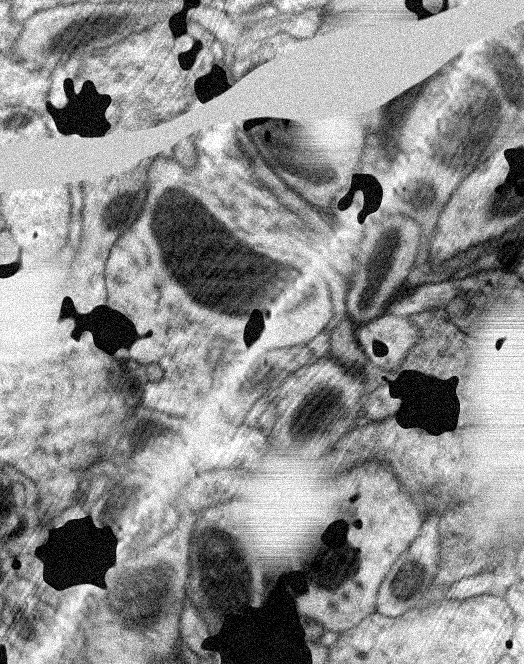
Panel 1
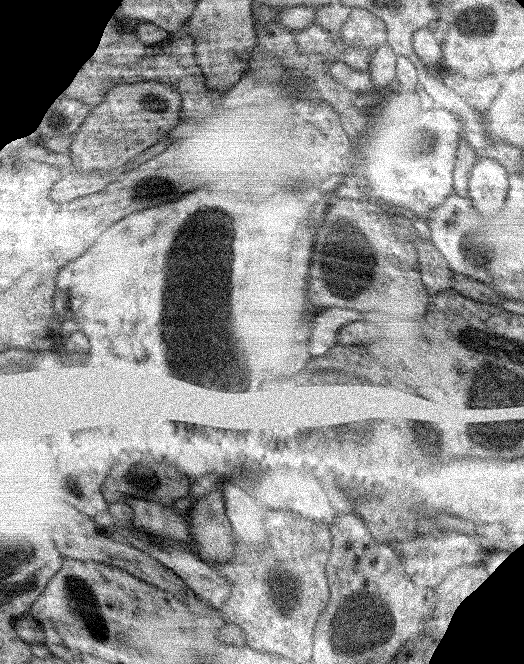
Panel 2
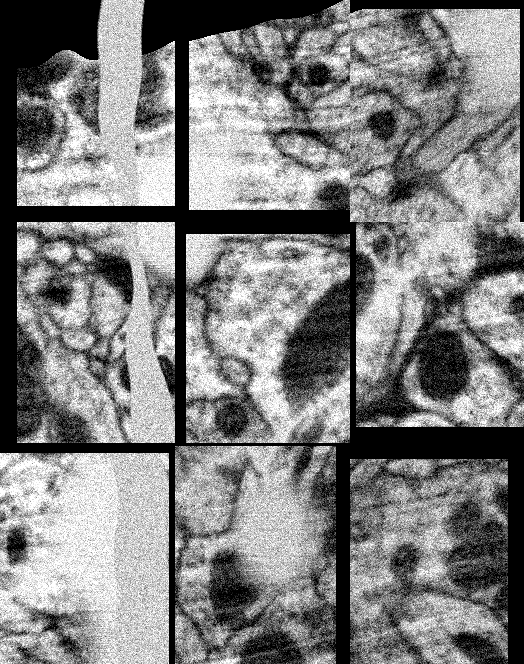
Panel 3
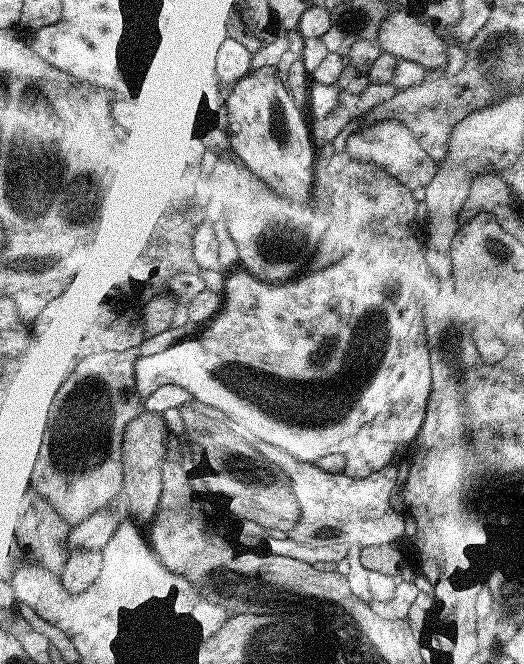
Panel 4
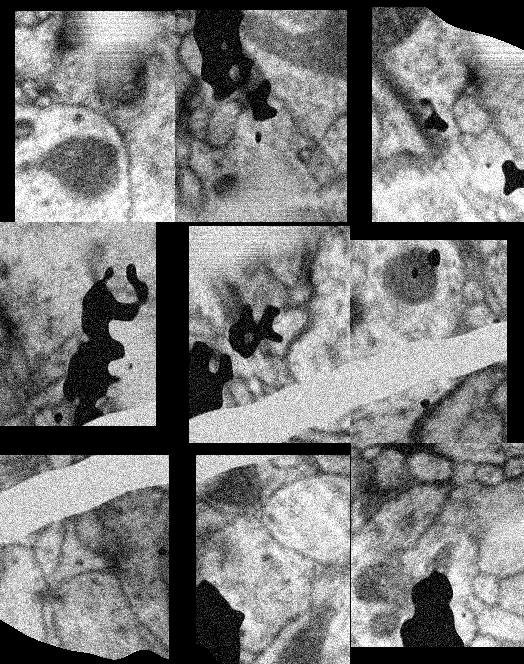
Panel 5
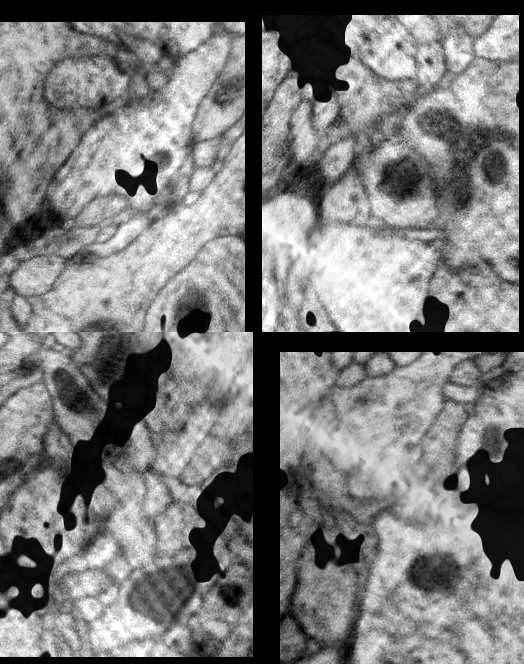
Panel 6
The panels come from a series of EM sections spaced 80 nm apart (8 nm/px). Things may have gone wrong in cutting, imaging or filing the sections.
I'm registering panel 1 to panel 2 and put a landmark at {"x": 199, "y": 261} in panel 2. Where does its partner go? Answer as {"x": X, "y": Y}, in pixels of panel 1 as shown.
{"x": 191, "y": 242}

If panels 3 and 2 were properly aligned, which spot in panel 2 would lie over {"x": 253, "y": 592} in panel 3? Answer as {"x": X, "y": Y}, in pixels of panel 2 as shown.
{"x": 302, "y": 578}

